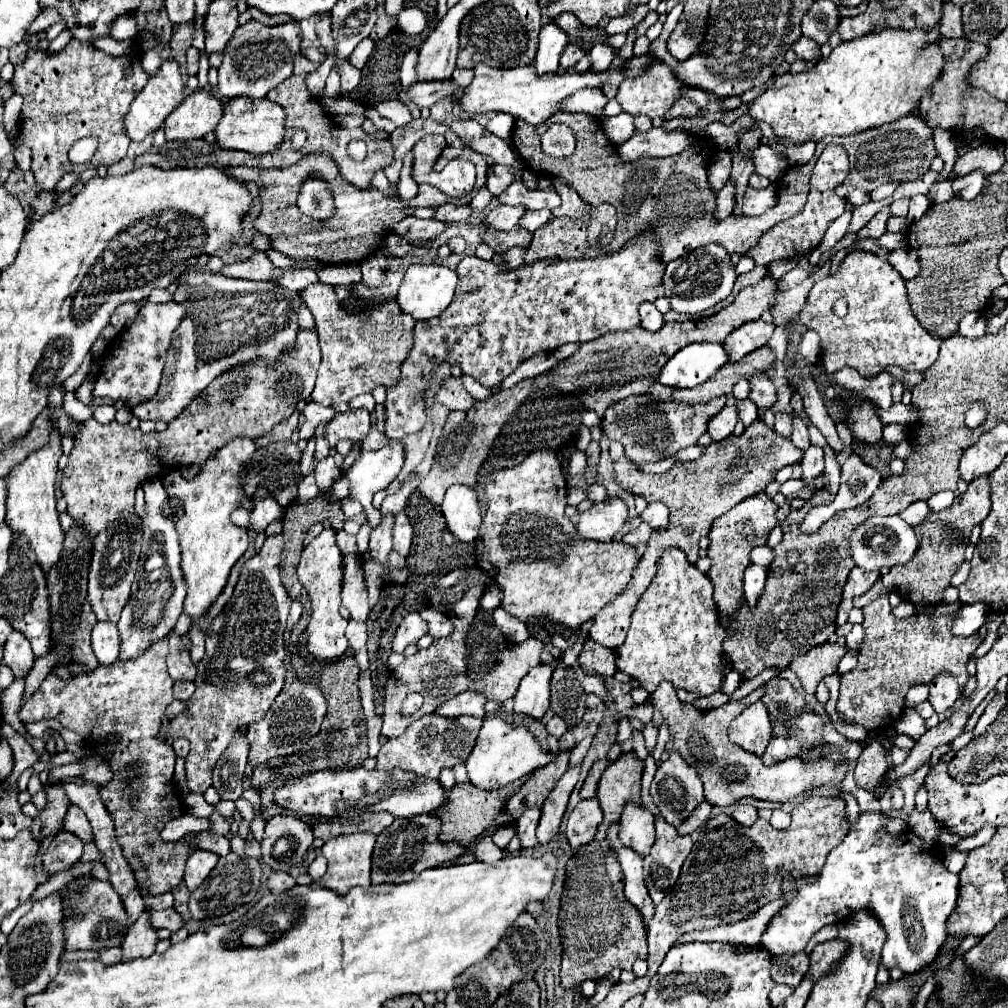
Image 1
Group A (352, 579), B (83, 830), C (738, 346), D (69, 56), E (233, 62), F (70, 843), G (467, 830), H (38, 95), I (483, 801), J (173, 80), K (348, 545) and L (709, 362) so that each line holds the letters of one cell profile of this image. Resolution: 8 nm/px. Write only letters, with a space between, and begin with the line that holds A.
A
B
C
D H
E
F
G I
J
K
L

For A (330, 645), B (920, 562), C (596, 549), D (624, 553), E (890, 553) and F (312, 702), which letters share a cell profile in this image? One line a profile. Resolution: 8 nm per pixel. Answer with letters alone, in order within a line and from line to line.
A
B
C D
E
F

